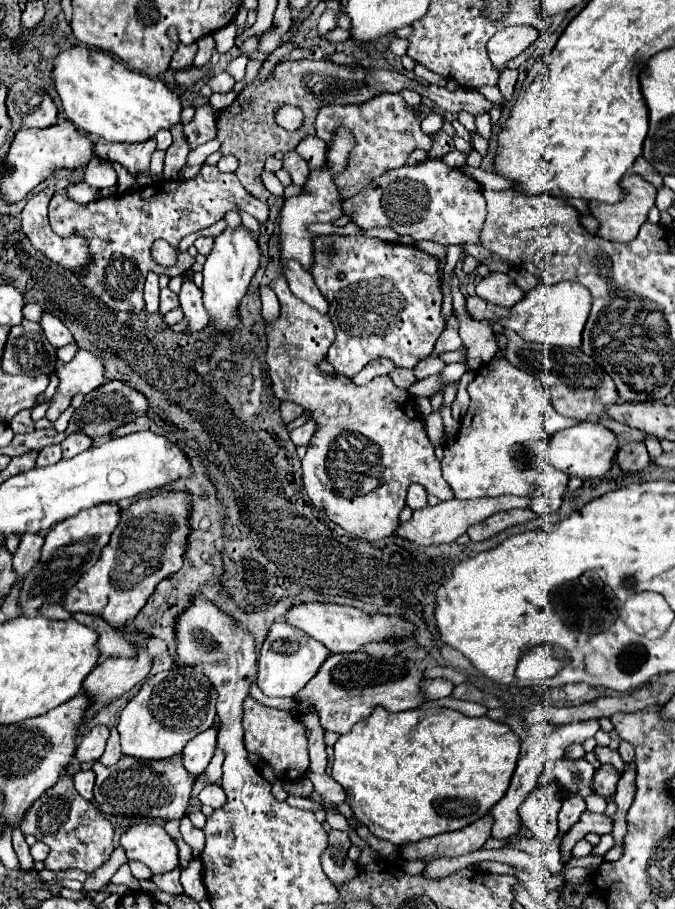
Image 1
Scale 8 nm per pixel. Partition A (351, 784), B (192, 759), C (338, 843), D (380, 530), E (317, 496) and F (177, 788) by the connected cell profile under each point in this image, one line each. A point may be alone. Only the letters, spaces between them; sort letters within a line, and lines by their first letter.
A
B
C
D E
F

